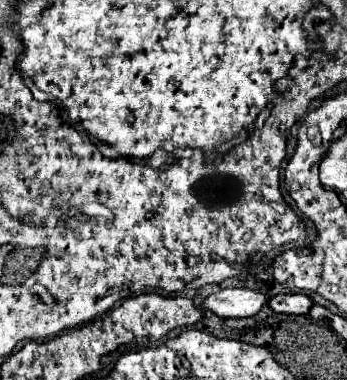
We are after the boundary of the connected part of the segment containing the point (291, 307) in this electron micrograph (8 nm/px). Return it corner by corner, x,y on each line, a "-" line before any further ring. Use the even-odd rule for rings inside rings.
277,294
269,298
267,306
273,312
281,312
281,314
307,314
313,302
305,294

